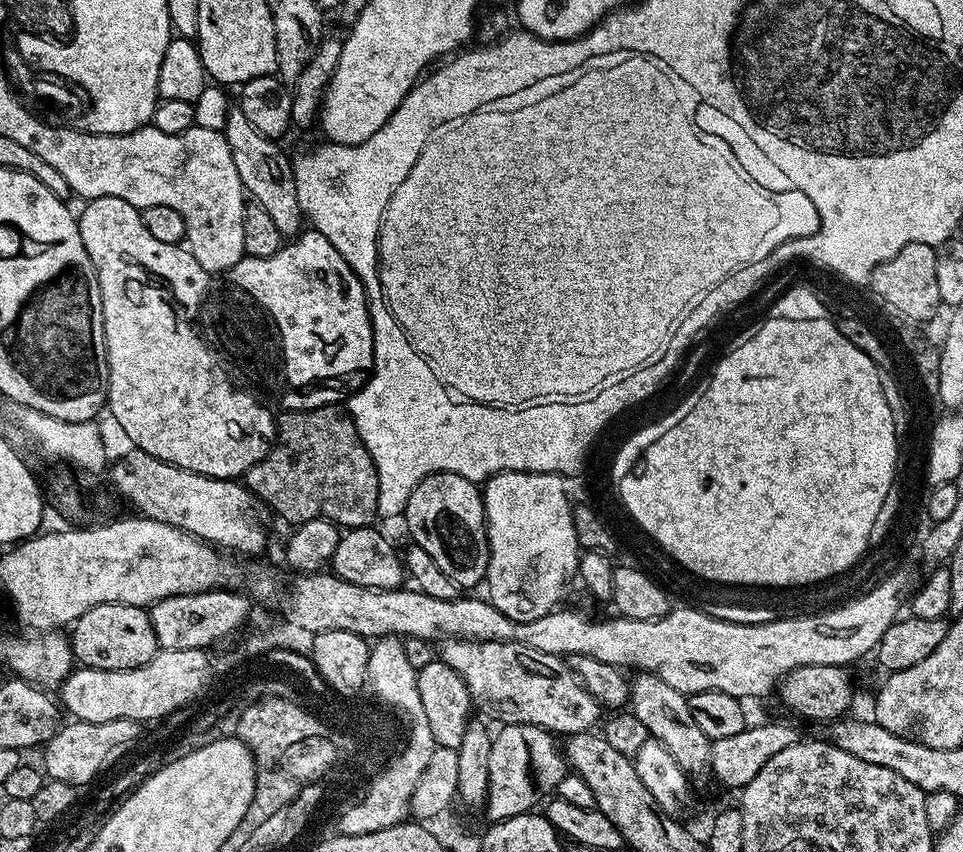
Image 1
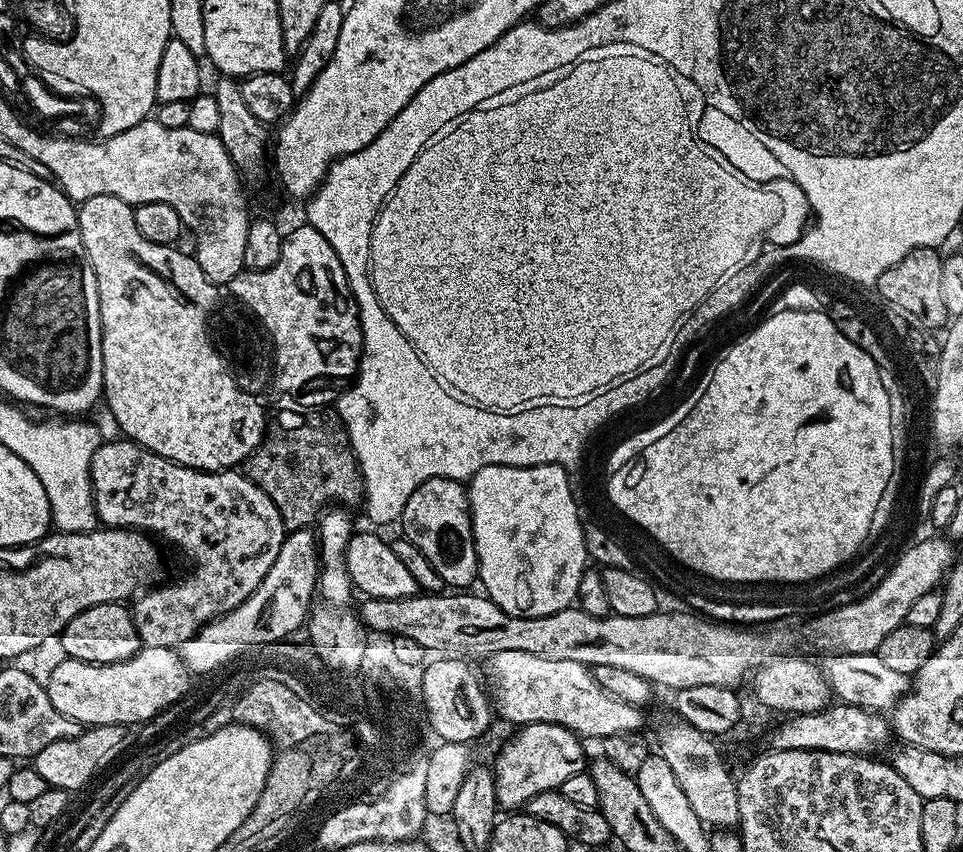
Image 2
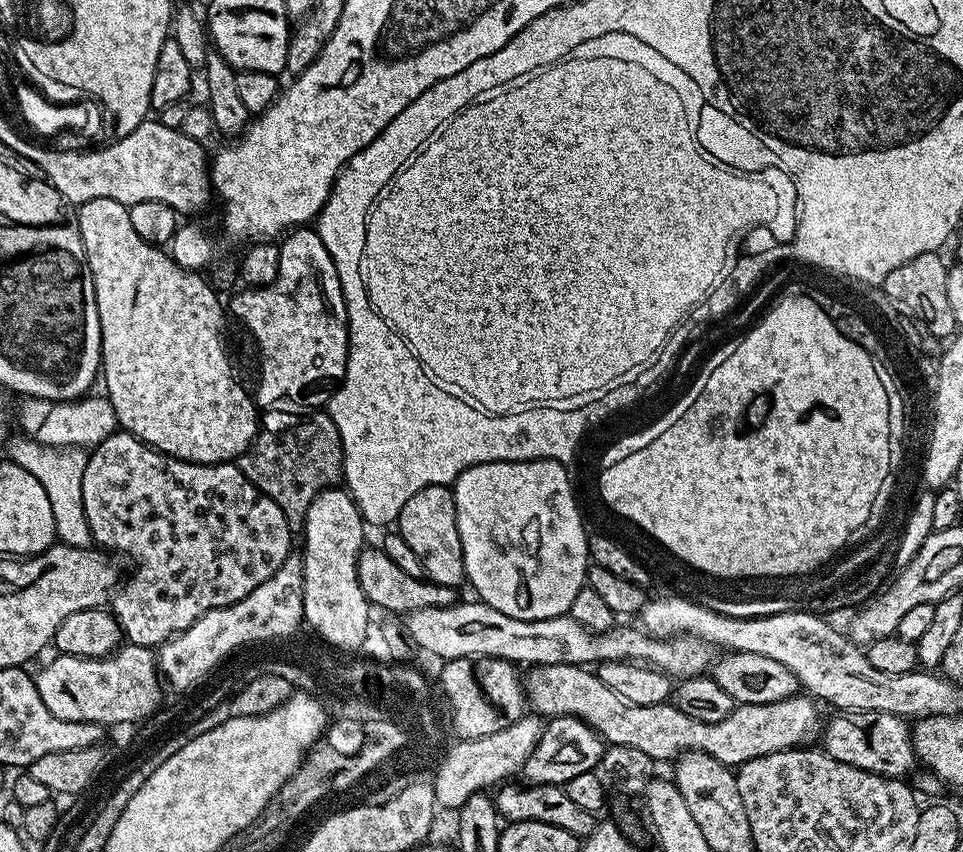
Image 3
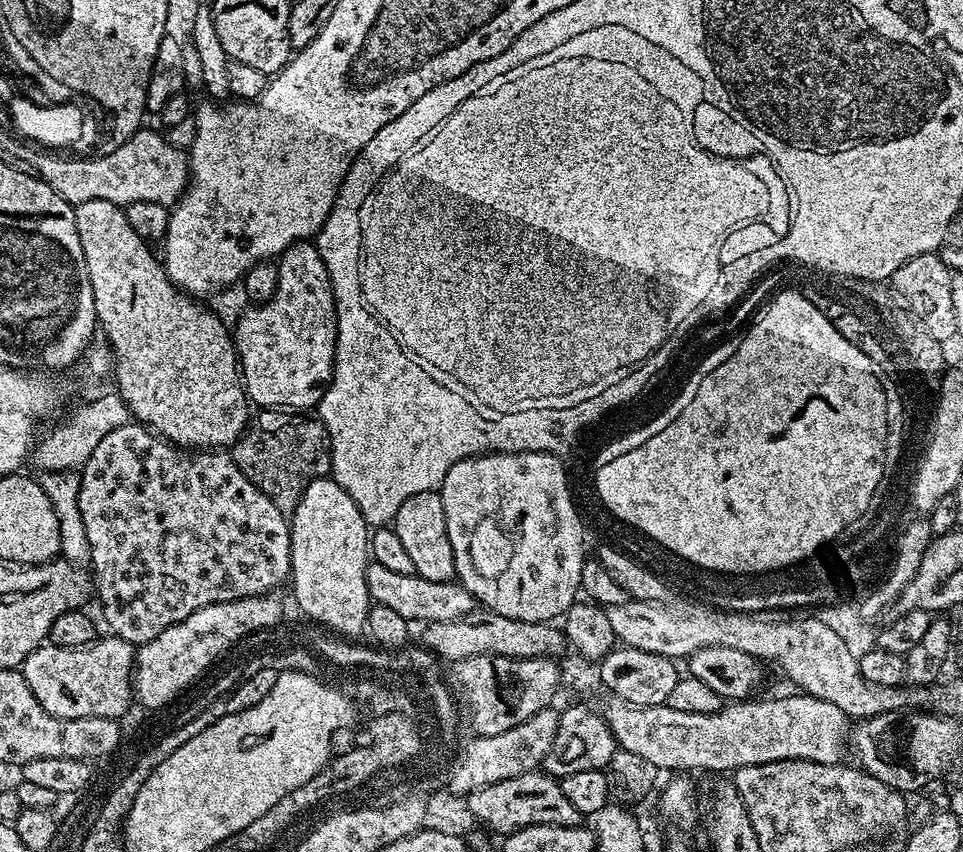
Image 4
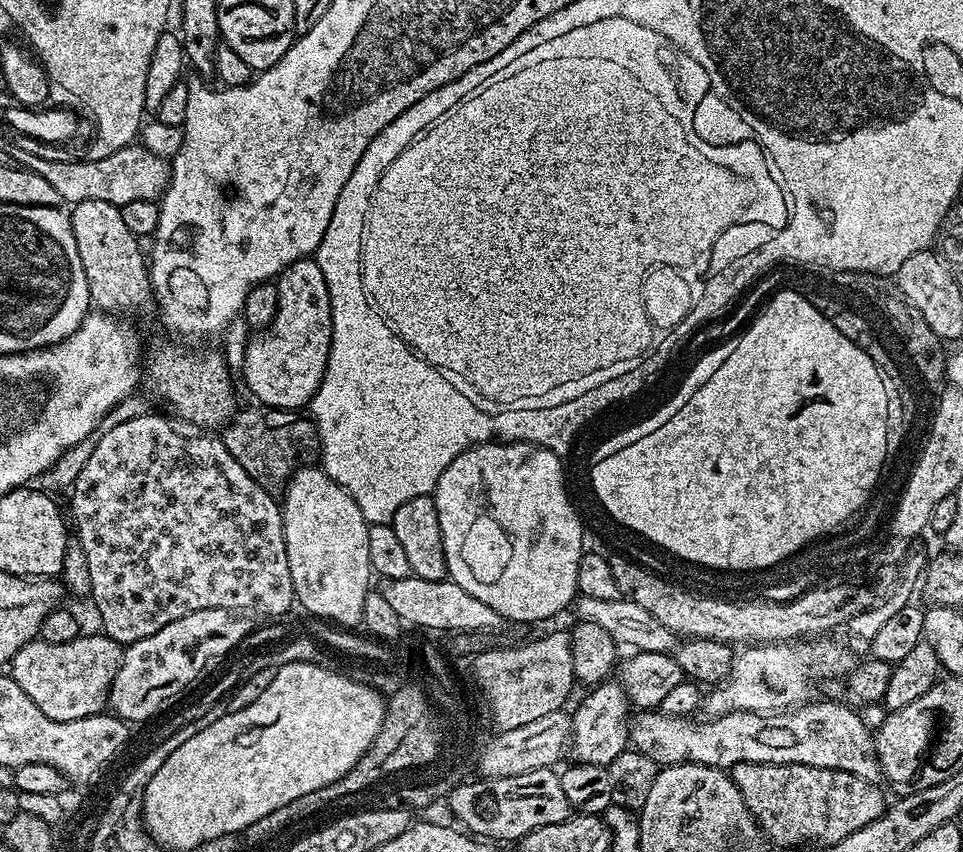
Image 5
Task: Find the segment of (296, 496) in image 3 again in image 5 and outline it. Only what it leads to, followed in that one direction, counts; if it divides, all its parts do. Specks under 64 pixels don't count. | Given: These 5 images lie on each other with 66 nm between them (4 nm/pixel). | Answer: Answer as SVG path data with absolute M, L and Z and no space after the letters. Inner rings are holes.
M241 407L224 425L222 439L226 450L234 454L234 462L238 462L254 482L269 490L280 490L299 468L311 465L319 457L320 434L311 419L299 411L255 407Z

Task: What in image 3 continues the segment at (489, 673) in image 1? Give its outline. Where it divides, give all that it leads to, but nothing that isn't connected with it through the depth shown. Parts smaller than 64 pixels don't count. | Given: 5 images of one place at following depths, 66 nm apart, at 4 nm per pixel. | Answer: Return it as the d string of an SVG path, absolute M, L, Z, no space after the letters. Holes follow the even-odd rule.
M537 664L527 669L523 677L524 695L531 711L541 718L553 716L573 716L588 725L599 734L600 739L608 744L621 744L622 746L634 746L634 750L642 750L642 754L650 754L653 762L660 760L675 761L683 752L705 752L718 762L729 766L739 766L750 762L754 758L762 758L766 754L785 752L788 748L808 746L812 740L821 735L822 716L817 701L804 694L797 694L786 698L782 702L770 702L769 704L741 704L722 722L698 722L694 718L686 718L682 710L678 710L670 702L658 706L638 706L627 704L606 682L602 682L596 676L595 671L578 664Z

